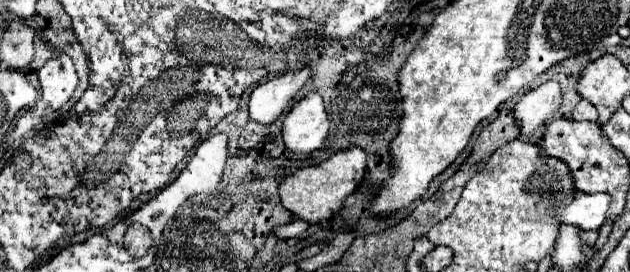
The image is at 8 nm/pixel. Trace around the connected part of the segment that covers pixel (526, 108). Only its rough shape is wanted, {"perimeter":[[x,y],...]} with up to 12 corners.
{"perimeter":[[558,81],[524,93],[514,105],[522,135],[552,121],[562,95]]}

